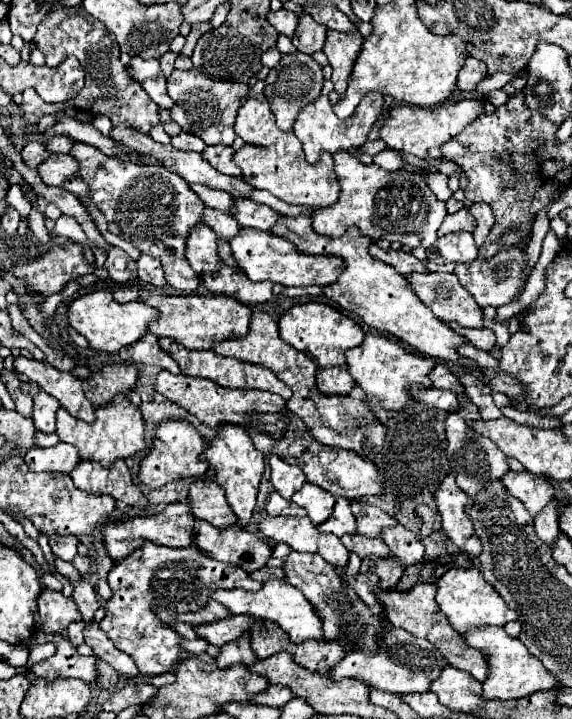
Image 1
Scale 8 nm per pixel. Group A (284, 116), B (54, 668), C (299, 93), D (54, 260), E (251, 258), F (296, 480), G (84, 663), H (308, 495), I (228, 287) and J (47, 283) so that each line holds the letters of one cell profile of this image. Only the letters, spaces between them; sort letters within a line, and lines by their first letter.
A C
B G
D J
E
F
H
I

